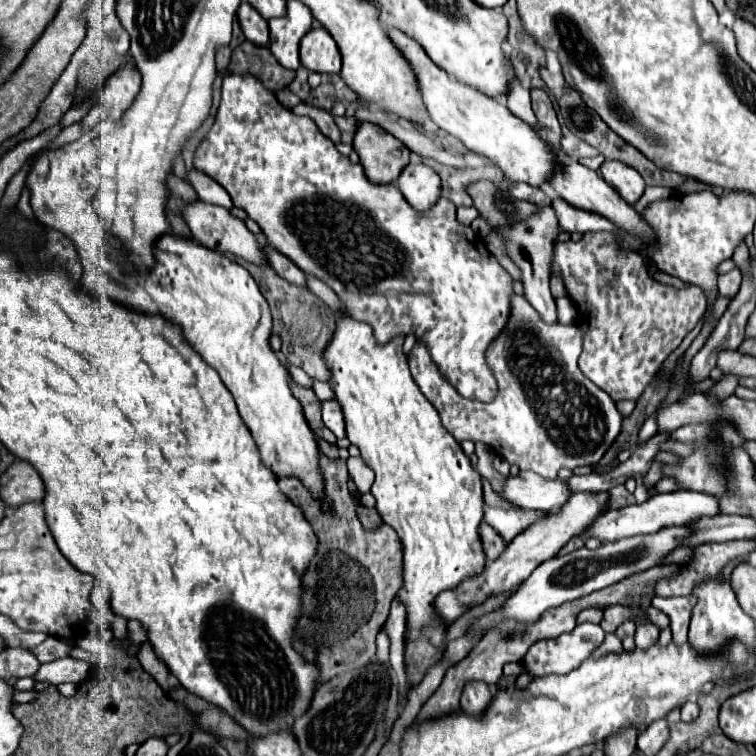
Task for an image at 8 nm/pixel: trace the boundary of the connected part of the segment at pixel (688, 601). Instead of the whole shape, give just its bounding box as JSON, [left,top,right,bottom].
[653,596,697,642]

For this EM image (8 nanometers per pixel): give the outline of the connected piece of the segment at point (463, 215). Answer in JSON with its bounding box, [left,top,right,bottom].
[457,206,479,224]

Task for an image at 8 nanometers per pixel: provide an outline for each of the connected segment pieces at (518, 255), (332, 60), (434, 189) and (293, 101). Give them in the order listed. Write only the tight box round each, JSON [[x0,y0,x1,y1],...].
[[499,206,559,324],[299,28,341,74],[397,164,441,212],[275,88,301,108]]

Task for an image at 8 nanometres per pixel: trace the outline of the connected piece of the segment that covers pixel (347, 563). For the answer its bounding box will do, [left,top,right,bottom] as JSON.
[279,456,401,682]

